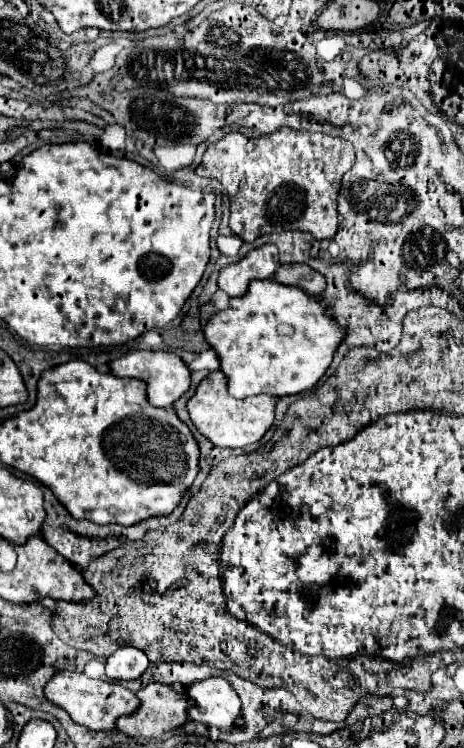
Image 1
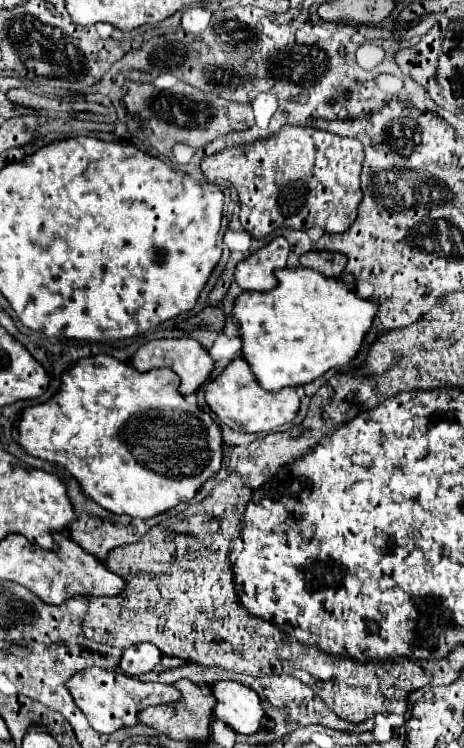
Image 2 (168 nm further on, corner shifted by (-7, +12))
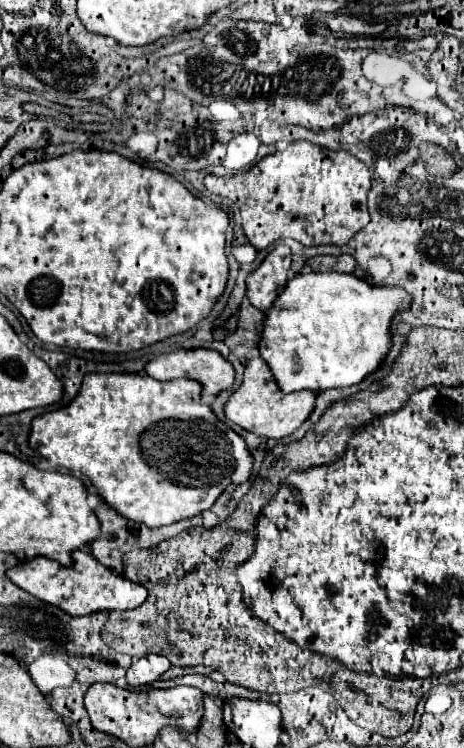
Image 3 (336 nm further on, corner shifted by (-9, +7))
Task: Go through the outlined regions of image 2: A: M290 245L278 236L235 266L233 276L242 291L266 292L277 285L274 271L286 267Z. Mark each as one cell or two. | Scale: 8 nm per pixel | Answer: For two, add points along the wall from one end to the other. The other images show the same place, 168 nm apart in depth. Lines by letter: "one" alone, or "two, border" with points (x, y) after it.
A: one

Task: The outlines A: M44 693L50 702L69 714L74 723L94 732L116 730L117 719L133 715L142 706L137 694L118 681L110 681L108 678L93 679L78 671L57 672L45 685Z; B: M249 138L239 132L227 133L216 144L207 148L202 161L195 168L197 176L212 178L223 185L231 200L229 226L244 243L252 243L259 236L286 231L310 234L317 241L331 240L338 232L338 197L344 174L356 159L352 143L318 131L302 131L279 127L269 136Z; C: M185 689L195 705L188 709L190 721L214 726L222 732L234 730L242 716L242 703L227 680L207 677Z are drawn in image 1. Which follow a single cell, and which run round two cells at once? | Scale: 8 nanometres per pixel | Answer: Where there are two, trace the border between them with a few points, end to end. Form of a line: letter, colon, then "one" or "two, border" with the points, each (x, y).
A: one
B: one
C: one

